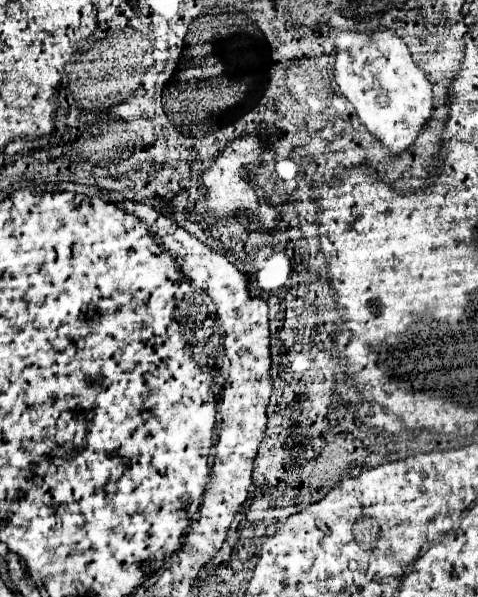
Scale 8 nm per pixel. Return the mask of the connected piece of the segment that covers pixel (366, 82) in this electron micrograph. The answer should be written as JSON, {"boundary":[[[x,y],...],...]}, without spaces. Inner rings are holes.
{"boundary":[[[384,31],[384,33],[374,33],[374,35],[338,33],[336,43],[338,43],[338,53],[336,53],[334,75],[336,75],[336,83],[338,83],[340,91],[354,105],[360,123],[382,143],[382,147],[392,157],[402,155],[404,151],[408,151],[412,147],[412,143],[422,133],[424,125],[428,123],[428,119],[432,115],[434,95],[432,95],[430,81],[426,79],[424,71],[418,65],[414,65],[406,43],[400,37],[396,37],[394,31]]]}

